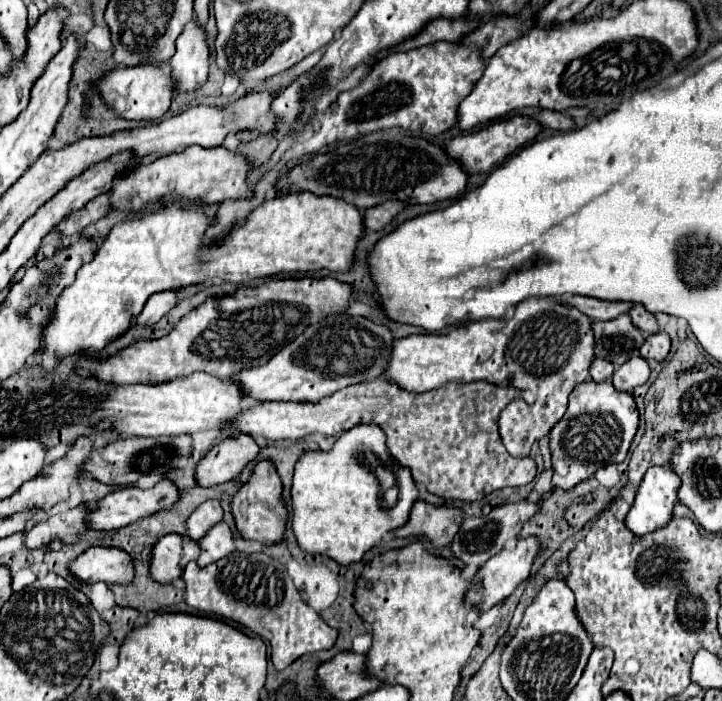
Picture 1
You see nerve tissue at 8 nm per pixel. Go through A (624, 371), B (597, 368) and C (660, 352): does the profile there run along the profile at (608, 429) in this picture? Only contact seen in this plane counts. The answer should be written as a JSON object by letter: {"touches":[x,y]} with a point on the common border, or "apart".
{"A":{"touches":[618,389]},"B":{"touches":[600,381]},"C":"apart"}

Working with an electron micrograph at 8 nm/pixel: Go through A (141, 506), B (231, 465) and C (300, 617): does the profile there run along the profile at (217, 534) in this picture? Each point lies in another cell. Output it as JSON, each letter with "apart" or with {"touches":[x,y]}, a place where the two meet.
{"A":"apart","B":"apart","C":{"touches":[214,561]}}

